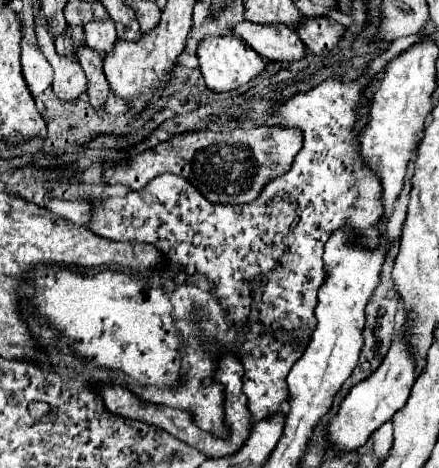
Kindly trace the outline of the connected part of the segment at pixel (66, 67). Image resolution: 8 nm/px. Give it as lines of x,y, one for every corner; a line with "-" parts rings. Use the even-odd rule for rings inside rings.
37,19
35,31
37,31
37,45
41,47
41,51
45,53
47,61
51,63
51,67
55,71
53,85
51,85
55,97
61,99
61,101
81,99
81,95
87,93
87,79
85,79
85,73
83,73
81,65
75,59
61,57
55,51
53,37
49,35
47,25
41,19

